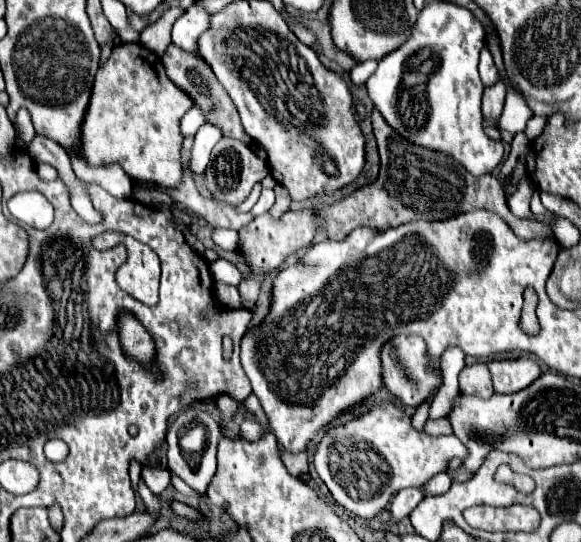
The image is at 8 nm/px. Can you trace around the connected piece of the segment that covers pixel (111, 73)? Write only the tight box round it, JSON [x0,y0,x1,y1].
[81,44,193,186]

